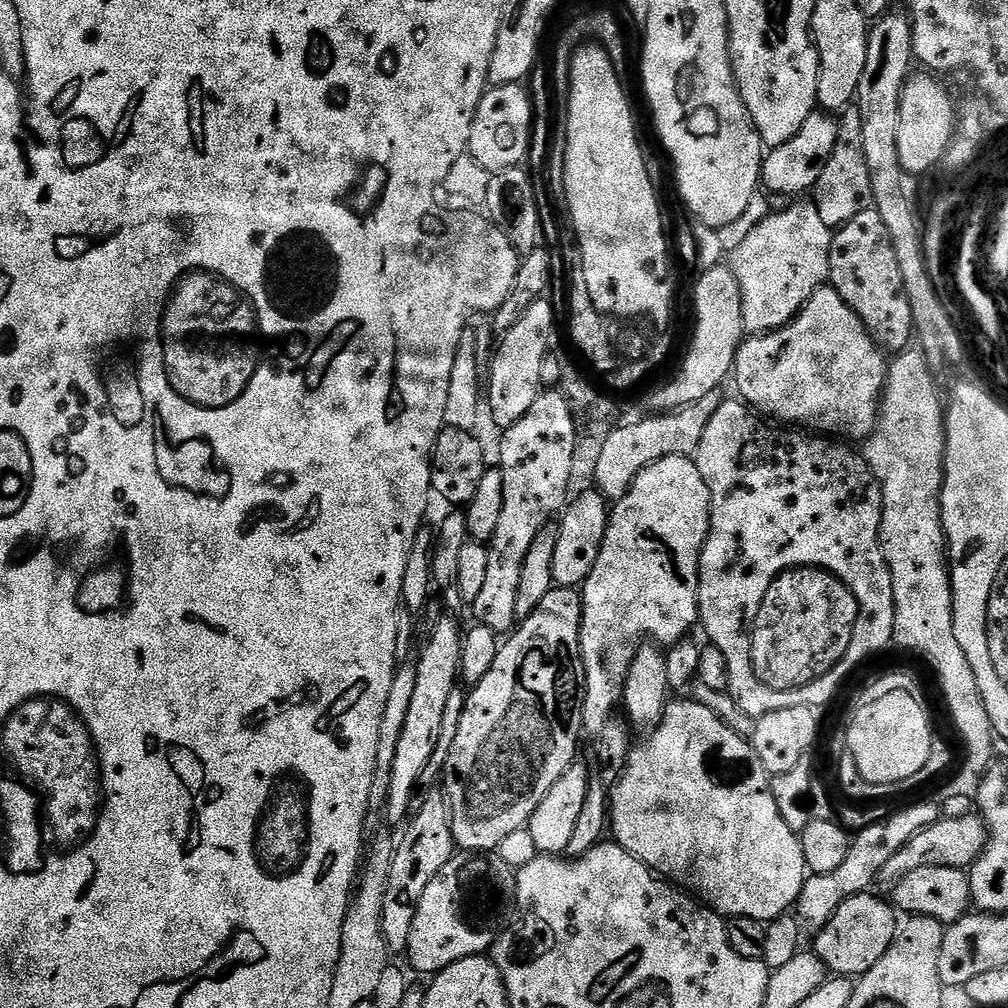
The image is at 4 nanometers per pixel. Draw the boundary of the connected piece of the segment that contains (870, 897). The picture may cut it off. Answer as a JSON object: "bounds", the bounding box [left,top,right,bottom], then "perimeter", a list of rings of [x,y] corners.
{"bounds":[813,893,898,978],"perimeter":[[[860,893],[847,899],[835,911],[834,918],[815,935],[813,951],[831,973],[849,978],[864,975],[882,958],[896,937],[898,919],[896,920],[895,909],[886,900],[884,902],[875,898],[873,894]]]}

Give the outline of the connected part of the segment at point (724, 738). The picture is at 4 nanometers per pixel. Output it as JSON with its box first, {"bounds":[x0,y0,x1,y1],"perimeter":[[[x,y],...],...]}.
{"bounds":[610,698,809,920],"perimeter":[[[695,698],[689,700],[669,699],[664,707],[660,723],[647,733],[644,741],[637,743],[628,756],[628,764],[624,773],[616,781],[610,792],[610,836],[617,844],[621,844],[634,858],[638,858],[647,868],[651,868],[657,877],[671,882],[675,887],[691,894],[699,903],[709,907],[713,912],[725,918],[741,916],[755,920],[777,920],[795,905],[806,877],[809,875],[806,858],[802,854],[800,837],[790,830],[778,814],[778,805],[774,802],[772,781],[762,762],[758,762],[758,754],[752,749],[747,739],[740,737],[720,720],[714,711],[702,705]]]}

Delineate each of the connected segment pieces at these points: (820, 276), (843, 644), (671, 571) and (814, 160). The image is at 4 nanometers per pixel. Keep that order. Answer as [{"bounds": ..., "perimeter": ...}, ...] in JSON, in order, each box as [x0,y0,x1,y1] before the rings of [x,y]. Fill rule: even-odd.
[{"bounds":[730,199,834,334],"perimeter":[[[797,199],[782,213],[765,217],[741,238],[730,261],[740,291],[742,322],[748,334],[773,332],[789,324],[828,278],[828,251],[834,232],[822,222],[811,199]]]},{"bounds":[752,568,857,692],"perimeter":[[[795,568],[775,579],[752,623],[752,672],[764,686],[789,692],[816,681],[845,656],[857,624],[853,592],[821,568]]]},{"bounds":[582,456,711,737],"perimeter":[[[690,456],[662,458],[646,466],[627,494],[611,505],[598,562],[582,585],[582,728],[589,737],[599,736],[608,717],[617,711],[624,679],[640,645],[649,640],[671,646],[697,627],[700,555],[711,513],[710,490]]]},{"bounds":[760,110,838,198],"perimeter":[[[817,110],[802,122],[802,130],[790,138],[790,142],[782,142],[782,146],[771,149],[765,155],[760,169],[763,187],[774,194],[788,194],[793,198],[803,197],[815,189],[818,178],[822,175],[821,166],[830,158],[830,150],[834,150],[834,138],[838,138],[838,120],[835,115]]]}]

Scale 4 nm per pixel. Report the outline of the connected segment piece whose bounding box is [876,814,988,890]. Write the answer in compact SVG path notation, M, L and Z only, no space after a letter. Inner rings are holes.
M971 814L962 818L943 817L935 820L918 834L914 834L914 838L910 838L910 842L906 842L906 846L902 846L902 850L898 850L898 854L894 854L894 858L890 858L886 866L882 866L876 884L885 890L891 890L898 882L902 882L902 878L906 878L906 874L910 874L910 870L922 870L922 866L967 869L983 854L984 843L987 840L988 830L979 815Z

